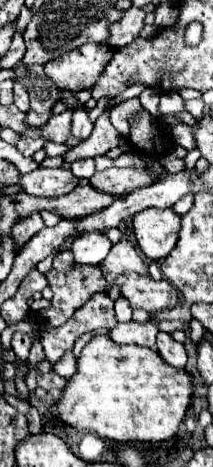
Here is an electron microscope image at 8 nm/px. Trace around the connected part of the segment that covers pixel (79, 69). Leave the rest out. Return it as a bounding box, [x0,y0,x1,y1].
[45,44,111,90]

